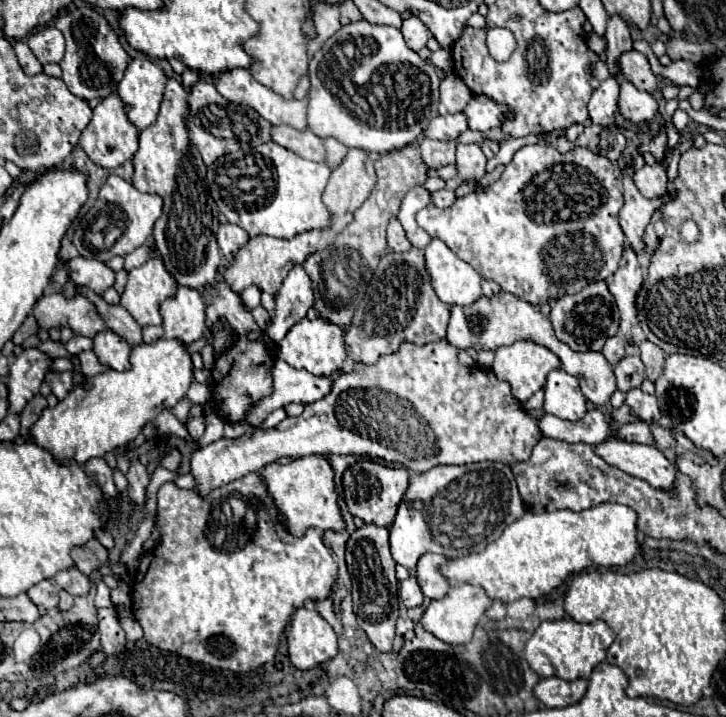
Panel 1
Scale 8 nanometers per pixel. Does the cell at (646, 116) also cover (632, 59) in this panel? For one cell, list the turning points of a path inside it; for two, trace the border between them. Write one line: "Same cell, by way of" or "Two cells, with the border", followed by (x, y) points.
Two cells, with the border (623, 78), (631, 82), (631, 84), (633, 84), (635, 88), (638, 88), (643, 92), (648, 92), (649, 94), (652, 94)

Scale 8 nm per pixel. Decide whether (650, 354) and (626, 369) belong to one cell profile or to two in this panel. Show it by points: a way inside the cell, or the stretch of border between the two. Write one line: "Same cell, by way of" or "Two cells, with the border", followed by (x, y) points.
Two cells, with the border (636, 351), (638, 355), (641, 357), (643, 364), (645, 365), (646, 378)

